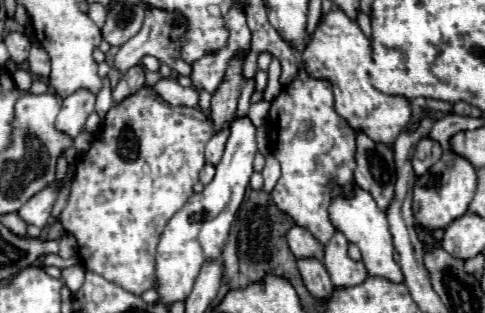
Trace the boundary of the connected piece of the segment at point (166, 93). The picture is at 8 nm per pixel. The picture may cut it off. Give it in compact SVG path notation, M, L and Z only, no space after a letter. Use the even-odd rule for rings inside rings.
M160 78L152 86L152 90L172 106L196 106L198 104L198 92L192 88L182 88L174 78Z

